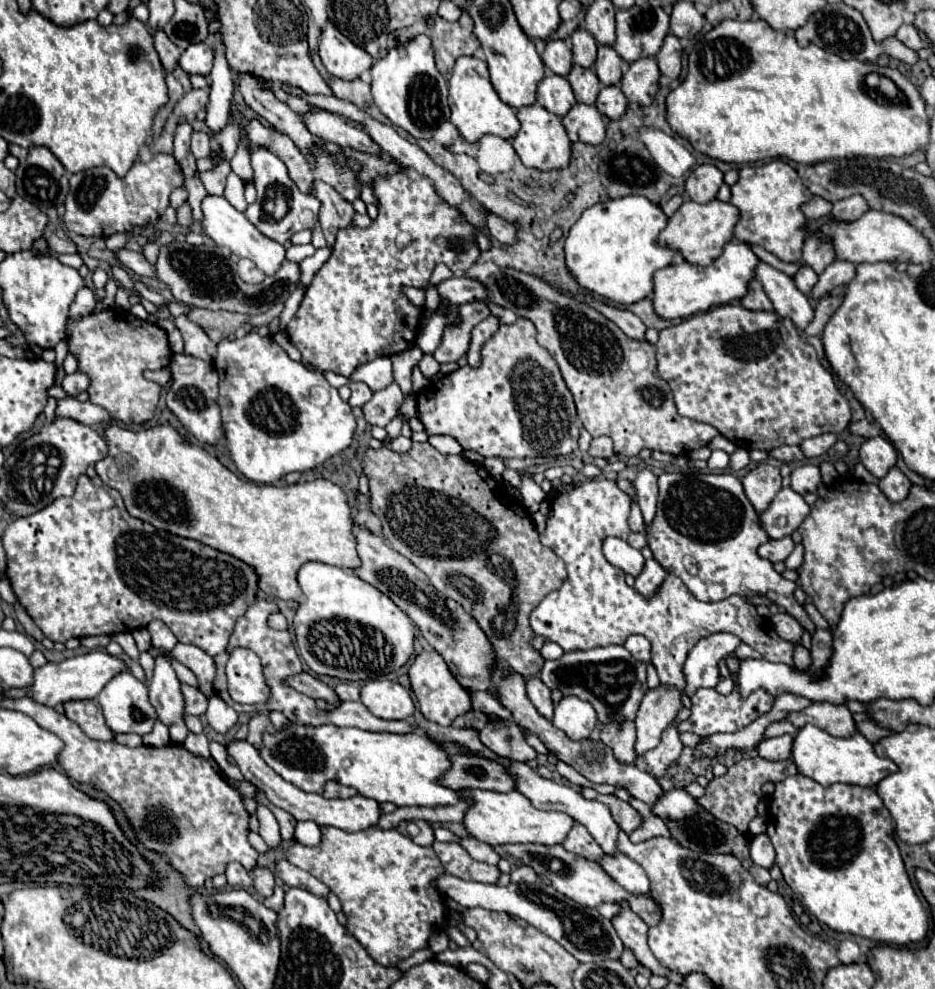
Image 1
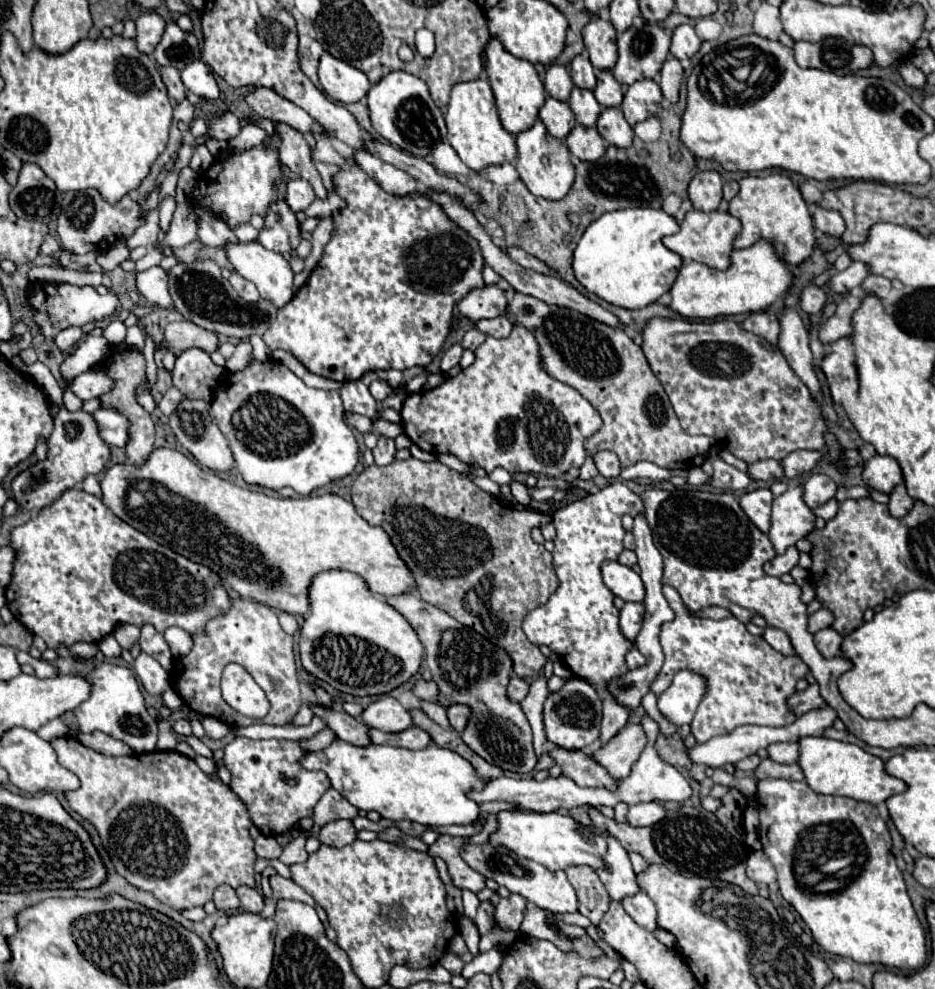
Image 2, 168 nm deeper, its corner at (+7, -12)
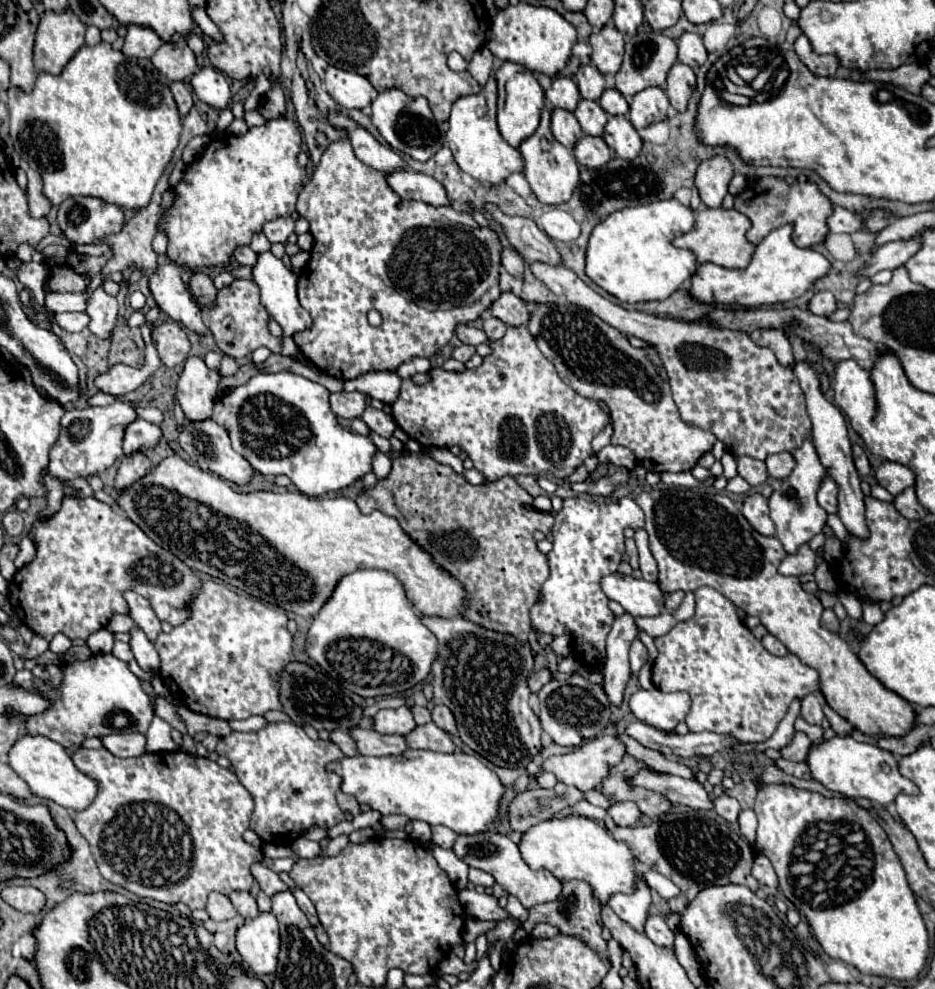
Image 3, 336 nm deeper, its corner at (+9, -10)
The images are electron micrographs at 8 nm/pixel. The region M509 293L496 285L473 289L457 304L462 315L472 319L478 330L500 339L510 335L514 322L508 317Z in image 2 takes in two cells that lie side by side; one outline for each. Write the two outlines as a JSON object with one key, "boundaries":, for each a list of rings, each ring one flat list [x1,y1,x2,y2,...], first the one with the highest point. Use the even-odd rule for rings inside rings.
{"boundaries":[[[496,285,473,289,457,304,462,315,477,322,479,319,495,319,508,316,509,293]],[[508,316,495,317,495,319,479,319,475,322,478,330,489,337,500,339,510,335,514,322]]]}

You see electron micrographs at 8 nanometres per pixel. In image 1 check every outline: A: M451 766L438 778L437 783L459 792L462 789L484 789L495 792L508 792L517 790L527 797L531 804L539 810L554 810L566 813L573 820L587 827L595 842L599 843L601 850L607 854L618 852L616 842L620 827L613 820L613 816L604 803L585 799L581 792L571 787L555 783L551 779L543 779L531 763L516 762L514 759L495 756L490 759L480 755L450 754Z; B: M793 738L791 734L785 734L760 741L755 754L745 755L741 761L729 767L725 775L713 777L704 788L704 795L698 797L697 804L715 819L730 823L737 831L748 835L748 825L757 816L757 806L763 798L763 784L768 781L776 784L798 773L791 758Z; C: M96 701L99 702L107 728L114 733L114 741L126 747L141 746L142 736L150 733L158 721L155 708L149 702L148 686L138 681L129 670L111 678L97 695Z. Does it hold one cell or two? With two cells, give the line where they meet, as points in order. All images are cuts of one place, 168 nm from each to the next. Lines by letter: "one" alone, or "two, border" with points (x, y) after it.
A: two, border (493, 760), (498, 762), (513, 778), (516, 789)
B: two, border (754, 754), (767, 760), (790, 758)
C: two, border (114, 734), (136, 733), (141, 736)

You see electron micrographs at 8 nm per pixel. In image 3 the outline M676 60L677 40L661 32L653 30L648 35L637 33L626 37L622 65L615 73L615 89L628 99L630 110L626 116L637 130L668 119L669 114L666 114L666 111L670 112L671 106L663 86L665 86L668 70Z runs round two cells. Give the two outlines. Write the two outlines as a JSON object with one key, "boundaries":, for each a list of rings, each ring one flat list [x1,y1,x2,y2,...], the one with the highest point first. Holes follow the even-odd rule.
{"boundaries":[[[650,31,648,35,635,34,626,37,625,53,619,71,615,73,615,89,618,89,624,98,631,99,634,94,646,87,663,87,667,79,668,70,677,60,677,40,661,32]],[[646,87,628,99,630,110,626,116,637,130,648,127,652,123,668,119,671,111,669,99,663,87]]]}

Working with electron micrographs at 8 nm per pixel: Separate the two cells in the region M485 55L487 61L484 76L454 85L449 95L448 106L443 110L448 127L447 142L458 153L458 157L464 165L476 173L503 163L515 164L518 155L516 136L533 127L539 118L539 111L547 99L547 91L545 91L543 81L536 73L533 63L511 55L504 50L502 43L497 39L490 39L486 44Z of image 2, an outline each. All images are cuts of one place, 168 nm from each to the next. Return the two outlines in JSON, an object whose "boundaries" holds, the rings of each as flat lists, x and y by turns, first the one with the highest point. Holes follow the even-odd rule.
{"boundaries":[[[490,39,485,47,487,61,484,68,484,77,490,82,497,105,497,112,502,127,511,135,519,135,533,127,539,118,539,111,547,99,543,81,536,73,533,63,525,59,514,57,504,50,502,43,497,39]],[[486,77,454,85,448,106,443,111,448,127,447,142,471,171,479,173,491,166,515,164,518,155,516,136,502,127,494,94]]]}

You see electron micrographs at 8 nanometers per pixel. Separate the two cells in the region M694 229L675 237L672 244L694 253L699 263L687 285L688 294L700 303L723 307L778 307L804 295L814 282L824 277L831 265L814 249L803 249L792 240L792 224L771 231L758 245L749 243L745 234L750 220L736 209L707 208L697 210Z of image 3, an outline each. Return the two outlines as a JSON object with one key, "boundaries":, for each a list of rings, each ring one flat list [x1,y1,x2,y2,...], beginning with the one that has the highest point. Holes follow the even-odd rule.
{"boundaries":[[[707,208,697,210,695,214,694,229,683,233,680,237,675,237,672,244,679,248,688,249,694,253,697,262,714,263,727,269,744,269,748,266,751,254,754,254,755,246,749,243,745,234,750,229,750,220,736,209]],[[784,224,771,231,755,246,754,254,744,269,727,269,714,263,700,263,687,285,688,294,700,303,723,307,744,308,778,307,804,295,814,282,824,277,831,265,814,249,803,249,792,240,792,224]]]}

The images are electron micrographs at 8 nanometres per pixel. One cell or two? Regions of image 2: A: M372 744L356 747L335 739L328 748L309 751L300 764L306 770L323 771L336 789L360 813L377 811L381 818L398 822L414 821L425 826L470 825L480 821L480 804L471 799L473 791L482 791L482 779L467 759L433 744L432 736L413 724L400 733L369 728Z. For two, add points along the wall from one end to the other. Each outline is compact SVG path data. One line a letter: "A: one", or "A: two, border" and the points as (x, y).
A: two, border (372, 744), (390, 744), (392, 746), (412, 749), (419, 749), (432, 744)

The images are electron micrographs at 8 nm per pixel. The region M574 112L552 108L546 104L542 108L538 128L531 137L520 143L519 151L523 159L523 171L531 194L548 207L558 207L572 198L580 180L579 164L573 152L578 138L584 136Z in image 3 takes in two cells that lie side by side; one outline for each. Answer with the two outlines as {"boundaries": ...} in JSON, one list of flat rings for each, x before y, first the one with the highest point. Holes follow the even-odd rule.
{"boundaries":[[[546,104,542,108,541,119,538,128,531,137,520,143,519,151,523,159,523,171,531,194,548,207,558,207,559,204,567,202,572,198,573,191,580,180,579,164,573,152,573,148,566,147,559,143,550,130,551,112,553,108]],[[553,108,551,112,550,130,559,143,570,148,573,148,578,138,585,134,582,132,574,112,559,108]]]}

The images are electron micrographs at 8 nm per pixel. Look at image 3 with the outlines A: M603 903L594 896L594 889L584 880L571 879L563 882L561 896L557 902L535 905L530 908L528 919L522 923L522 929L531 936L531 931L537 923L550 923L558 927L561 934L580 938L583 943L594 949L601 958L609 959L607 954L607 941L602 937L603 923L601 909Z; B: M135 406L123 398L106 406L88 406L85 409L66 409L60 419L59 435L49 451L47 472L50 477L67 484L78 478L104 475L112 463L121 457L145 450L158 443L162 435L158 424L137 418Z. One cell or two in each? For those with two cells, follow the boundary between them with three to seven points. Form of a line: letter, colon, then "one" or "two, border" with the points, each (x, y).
A: one
B: two, border (137, 418), (132, 420), (122, 430), (121, 446), (125, 453)

